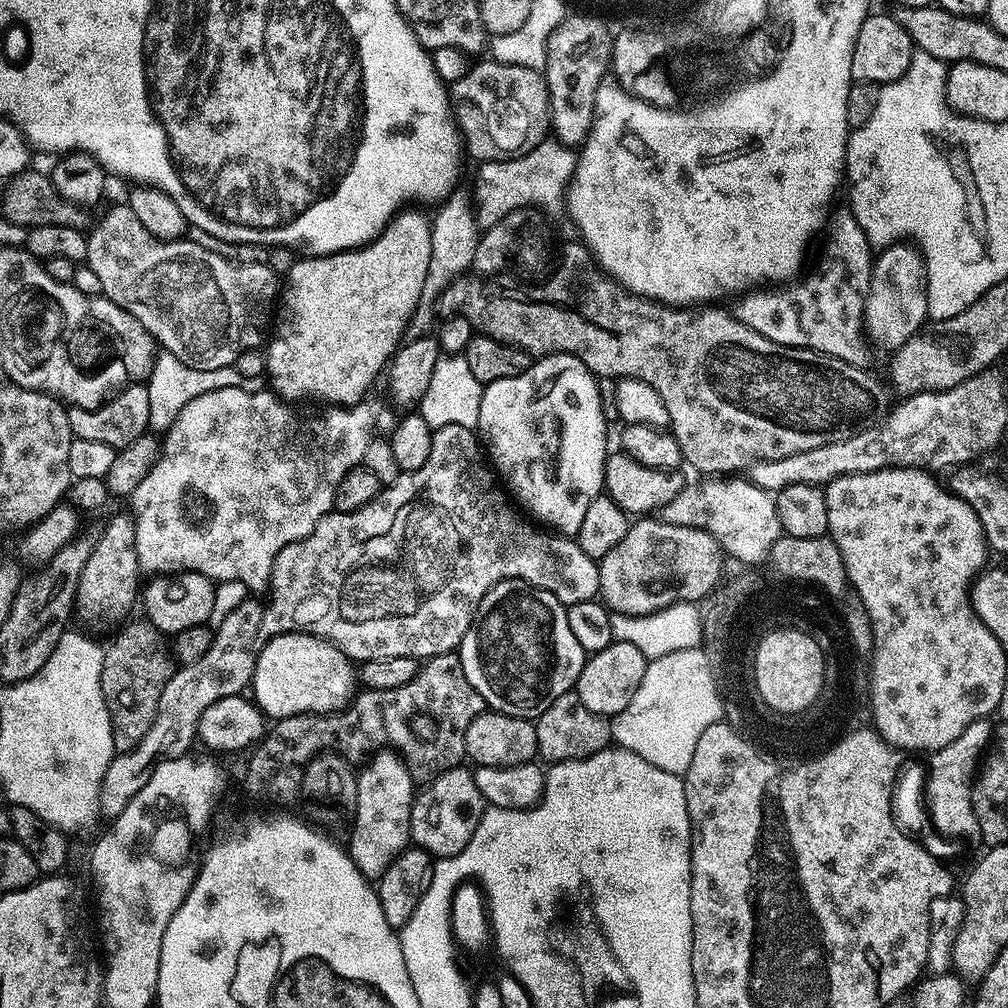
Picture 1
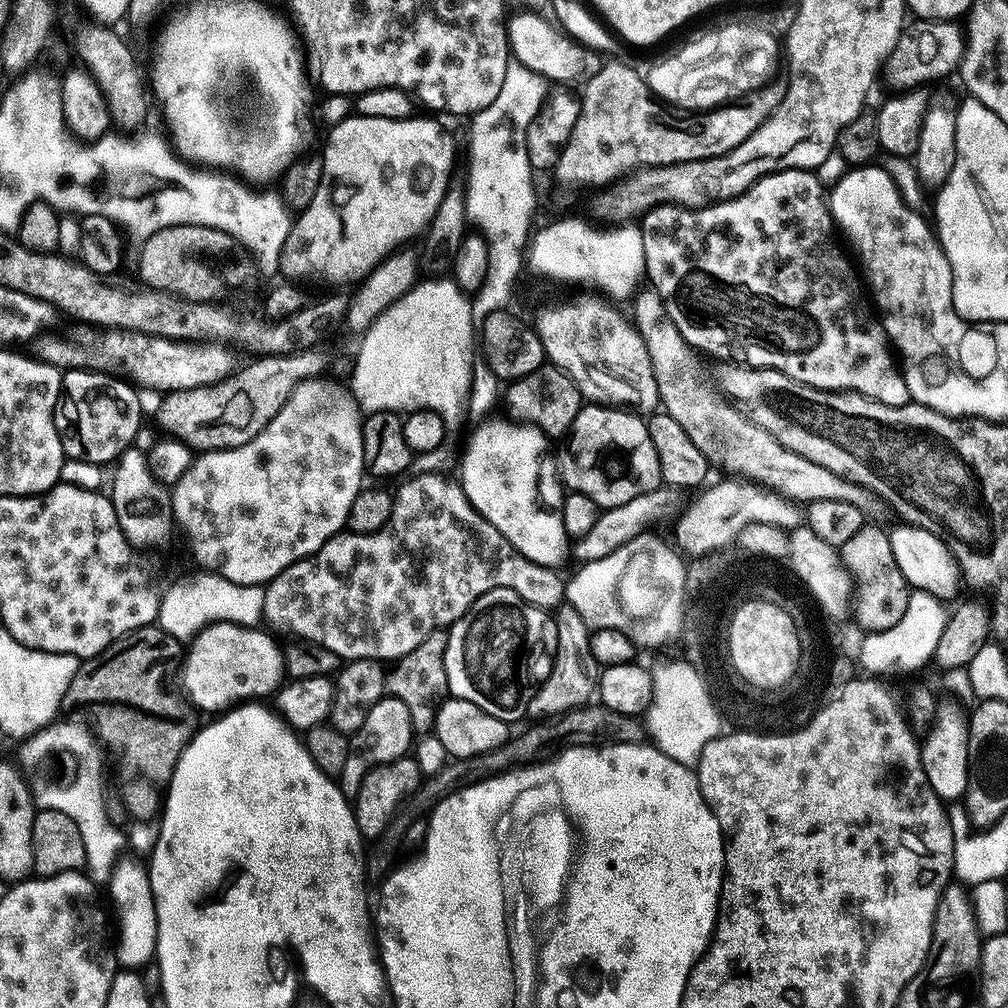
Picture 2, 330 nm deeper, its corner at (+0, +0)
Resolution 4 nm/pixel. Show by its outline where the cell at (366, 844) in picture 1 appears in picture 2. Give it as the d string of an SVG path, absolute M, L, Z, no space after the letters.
M391 694L377 700L365 711L358 731L351 733L346 766L342 766L338 777L340 793L343 796L354 798L362 786L362 778L366 778L366 774L370 774L370 770L374 770L386 762L399 760L401 756L409 755L413 744L412 715L406 702L397 700Z

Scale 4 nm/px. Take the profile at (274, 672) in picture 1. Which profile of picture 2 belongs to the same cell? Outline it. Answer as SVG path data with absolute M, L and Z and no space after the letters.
M215 623L197 633L183 653L182 667L178 672L183 695L193 709L201 708L204 712L220 714L241 702L264 698L260 696L271 697L285 683L281 645L276 645L266 633L260 631L259 627Z

